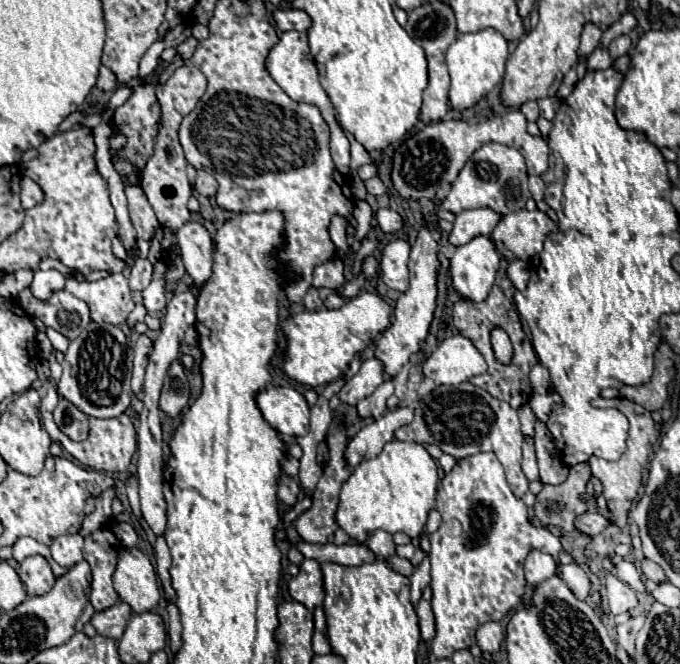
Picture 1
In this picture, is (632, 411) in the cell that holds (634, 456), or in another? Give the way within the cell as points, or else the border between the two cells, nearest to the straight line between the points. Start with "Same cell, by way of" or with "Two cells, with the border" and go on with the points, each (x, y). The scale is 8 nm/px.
Same cell, by way of (635, 434)

